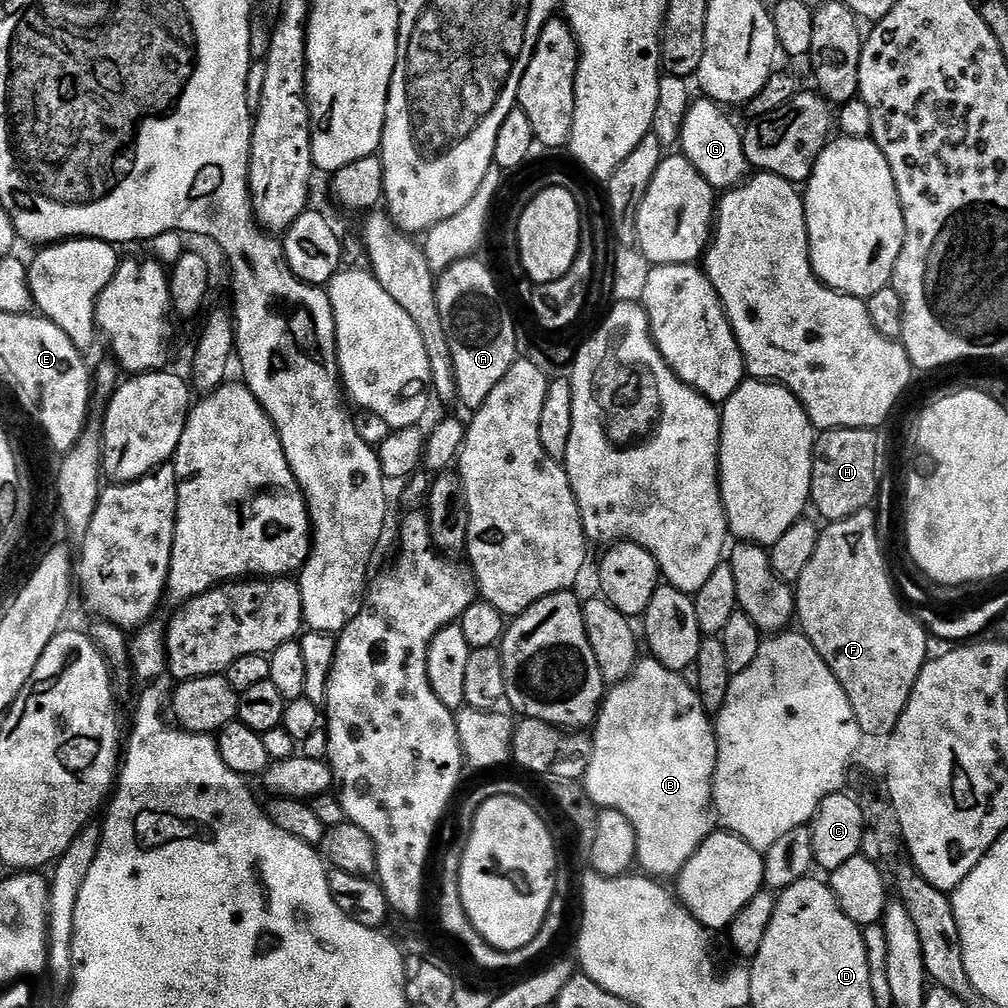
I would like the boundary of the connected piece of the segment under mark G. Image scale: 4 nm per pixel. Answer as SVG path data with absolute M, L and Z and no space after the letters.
M693 99L680 130L679 147L682 155L706 178L714 190L727 190L749 175L750 165L744 153L744 137L741 129L727 116L725 109L715 100Z

